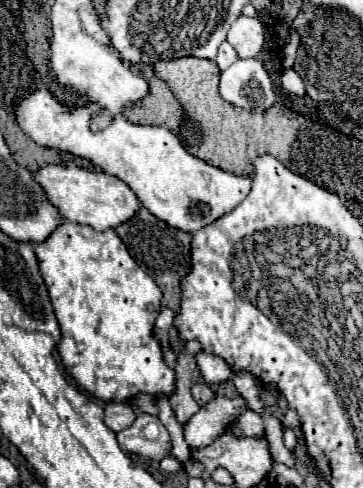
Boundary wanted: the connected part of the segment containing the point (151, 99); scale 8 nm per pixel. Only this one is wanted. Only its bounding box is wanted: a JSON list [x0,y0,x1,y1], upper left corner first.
[124,65,184,133]

